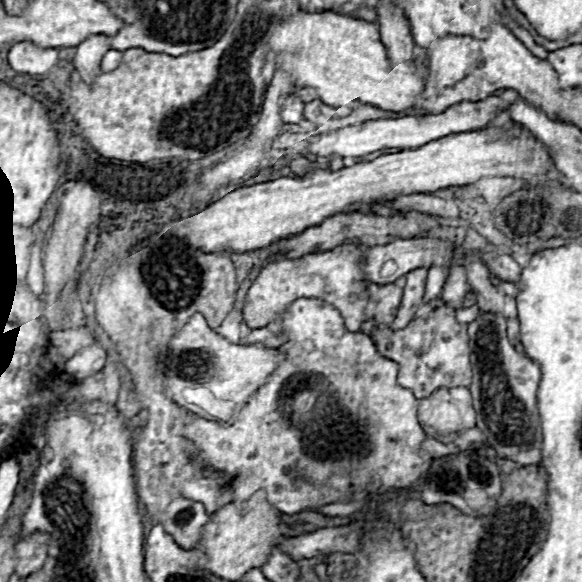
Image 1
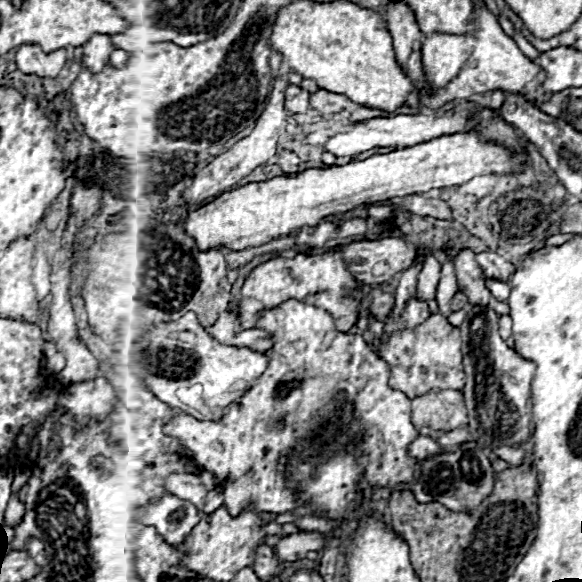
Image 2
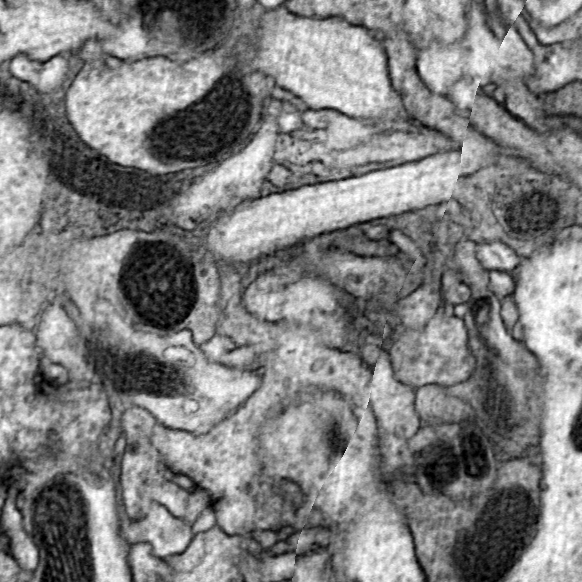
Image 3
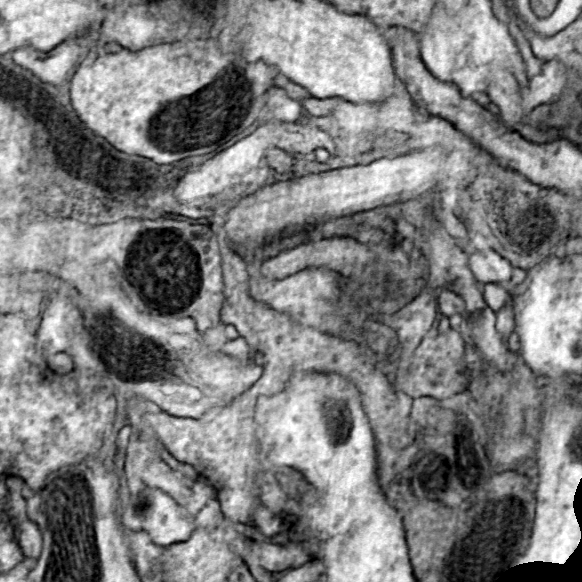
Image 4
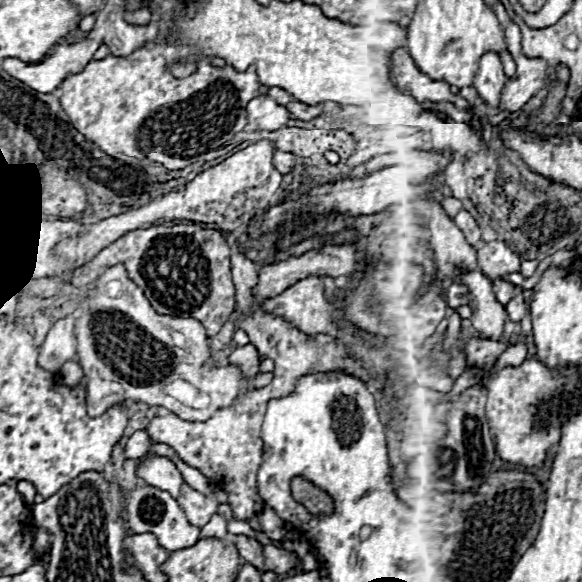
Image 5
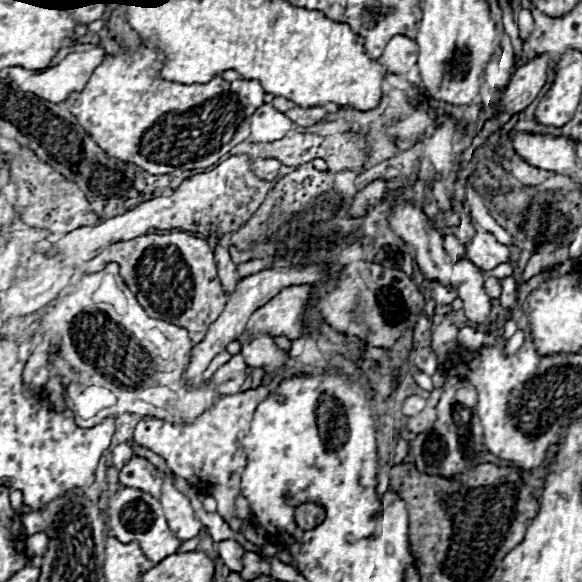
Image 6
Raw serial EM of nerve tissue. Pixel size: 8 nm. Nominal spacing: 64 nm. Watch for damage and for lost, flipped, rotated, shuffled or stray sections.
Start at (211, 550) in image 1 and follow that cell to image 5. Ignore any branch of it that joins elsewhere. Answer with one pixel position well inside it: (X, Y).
(197, 576)

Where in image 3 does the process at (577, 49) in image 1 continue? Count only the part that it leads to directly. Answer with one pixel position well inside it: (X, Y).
(558, 65)

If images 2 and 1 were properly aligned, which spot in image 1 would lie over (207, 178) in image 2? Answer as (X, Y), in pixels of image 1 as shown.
(200, 188)

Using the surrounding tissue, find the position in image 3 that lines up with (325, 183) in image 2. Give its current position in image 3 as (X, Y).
(320, 200)

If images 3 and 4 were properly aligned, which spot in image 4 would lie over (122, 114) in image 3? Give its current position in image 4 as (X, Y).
(127, 102)

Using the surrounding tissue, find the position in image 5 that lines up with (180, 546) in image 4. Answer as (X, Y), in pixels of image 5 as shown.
(190, 551)

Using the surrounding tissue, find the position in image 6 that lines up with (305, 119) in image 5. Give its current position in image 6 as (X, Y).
(313, 126)

